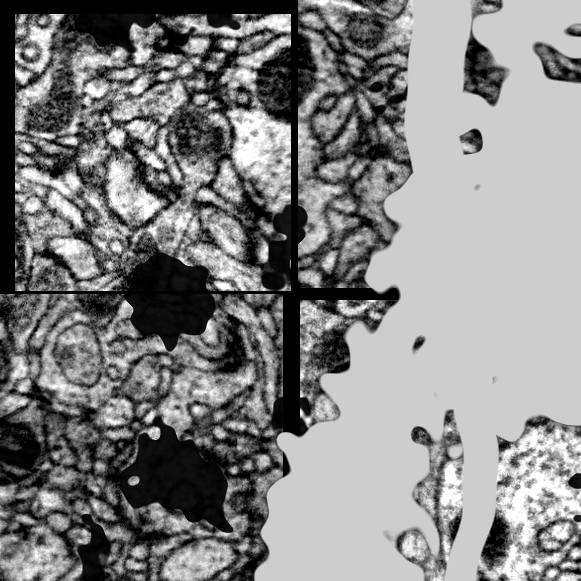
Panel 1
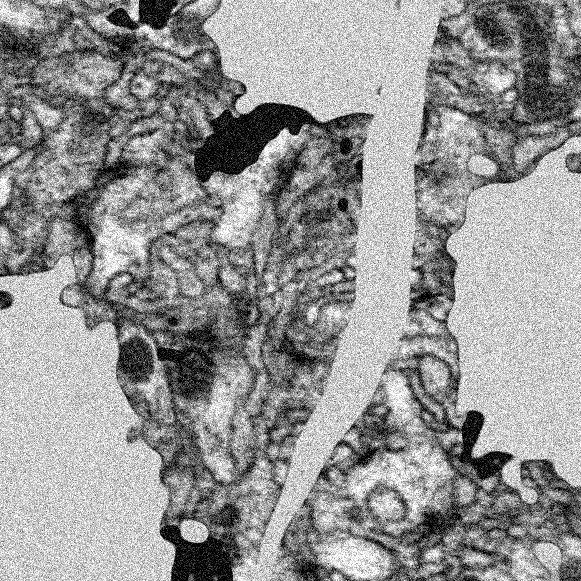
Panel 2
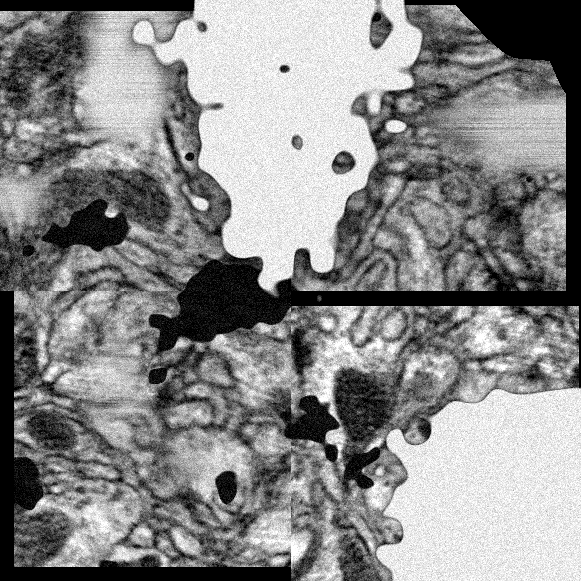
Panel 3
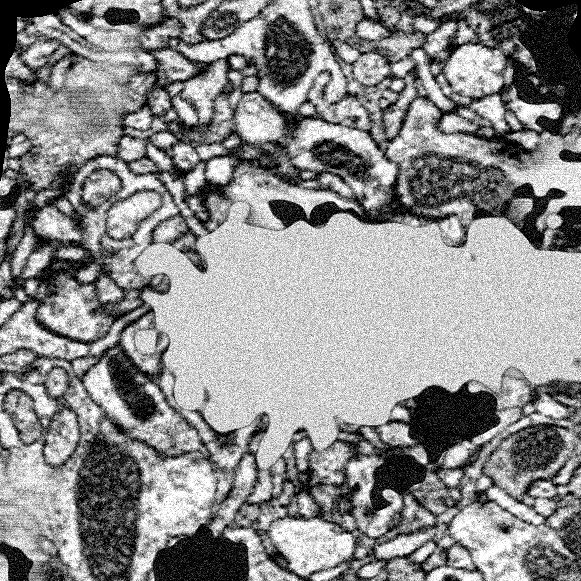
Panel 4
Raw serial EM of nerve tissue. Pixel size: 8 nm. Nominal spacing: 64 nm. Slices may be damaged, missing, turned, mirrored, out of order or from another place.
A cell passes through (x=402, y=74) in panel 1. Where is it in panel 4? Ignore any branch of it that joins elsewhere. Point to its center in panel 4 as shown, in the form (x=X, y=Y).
(x=158, y=100)

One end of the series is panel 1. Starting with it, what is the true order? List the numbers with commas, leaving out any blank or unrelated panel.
1, 2, 3, 4

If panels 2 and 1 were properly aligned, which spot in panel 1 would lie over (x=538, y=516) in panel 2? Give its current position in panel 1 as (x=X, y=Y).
(x=42, y=513)

